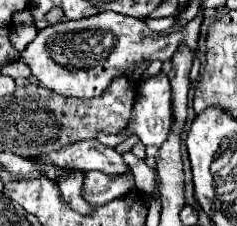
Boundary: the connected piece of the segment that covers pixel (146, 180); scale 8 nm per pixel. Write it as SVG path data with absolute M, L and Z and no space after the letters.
M131 151L124 153L122 157L133 173L136 188L145 195L151 195L155 189L155 171Z

